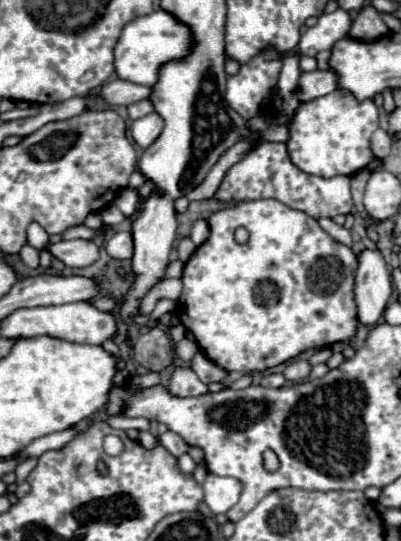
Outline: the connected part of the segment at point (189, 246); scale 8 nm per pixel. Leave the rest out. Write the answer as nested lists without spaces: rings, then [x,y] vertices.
[[[189,237],[184,238],[177,248],[178,259],[184,263],[187,262],[195,250],[196,246],[192,240]]]

